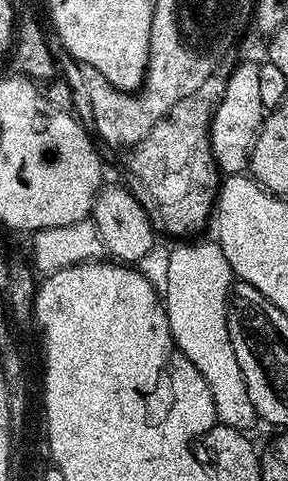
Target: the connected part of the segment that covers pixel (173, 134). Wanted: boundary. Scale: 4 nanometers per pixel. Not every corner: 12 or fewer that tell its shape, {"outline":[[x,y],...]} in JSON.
{"outline":[[229,78],[193,84],[127,150],[157,234],[210,225],[222,173],[213,114]]}

